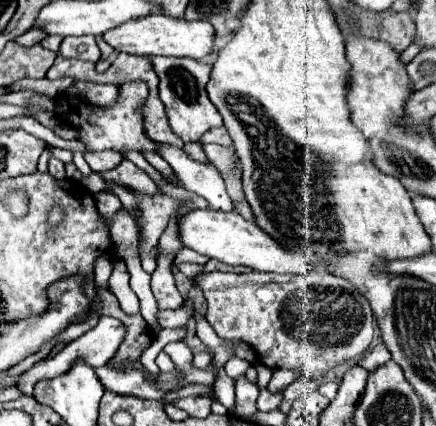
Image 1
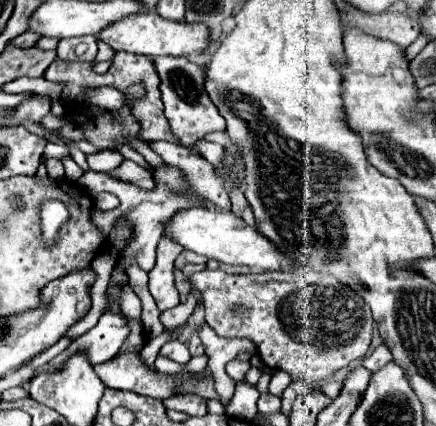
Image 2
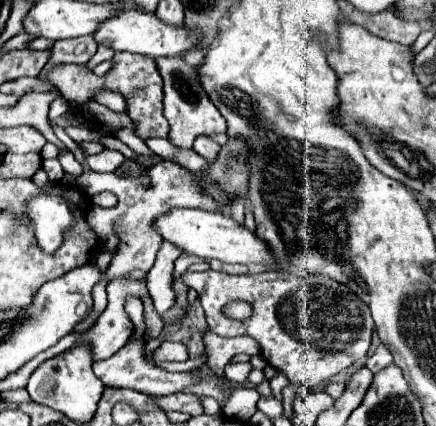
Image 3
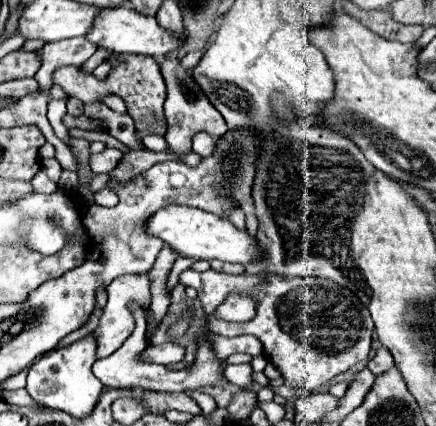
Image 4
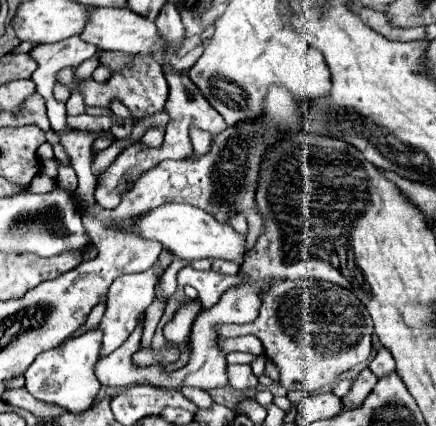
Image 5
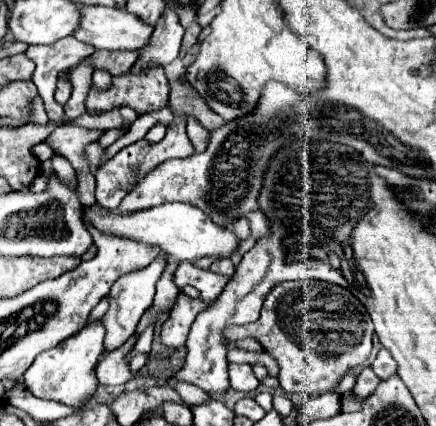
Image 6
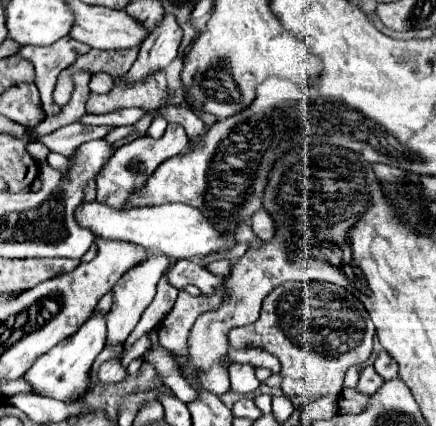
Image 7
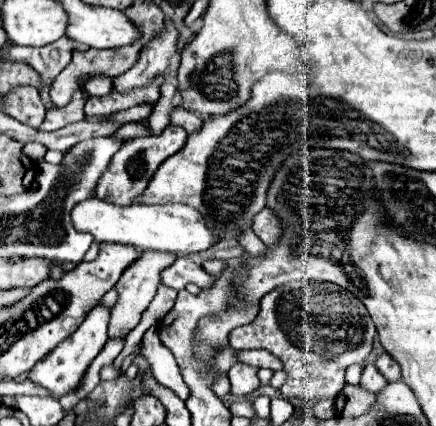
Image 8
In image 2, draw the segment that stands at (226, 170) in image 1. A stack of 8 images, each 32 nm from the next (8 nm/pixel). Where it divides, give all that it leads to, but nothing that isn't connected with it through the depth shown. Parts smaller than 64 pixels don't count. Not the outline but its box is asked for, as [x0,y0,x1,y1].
[194,138,248,216]

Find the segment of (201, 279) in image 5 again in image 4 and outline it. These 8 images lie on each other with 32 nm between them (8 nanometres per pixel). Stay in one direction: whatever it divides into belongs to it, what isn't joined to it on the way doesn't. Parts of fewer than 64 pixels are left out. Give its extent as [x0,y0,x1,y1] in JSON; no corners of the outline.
[180,268,374,392]

